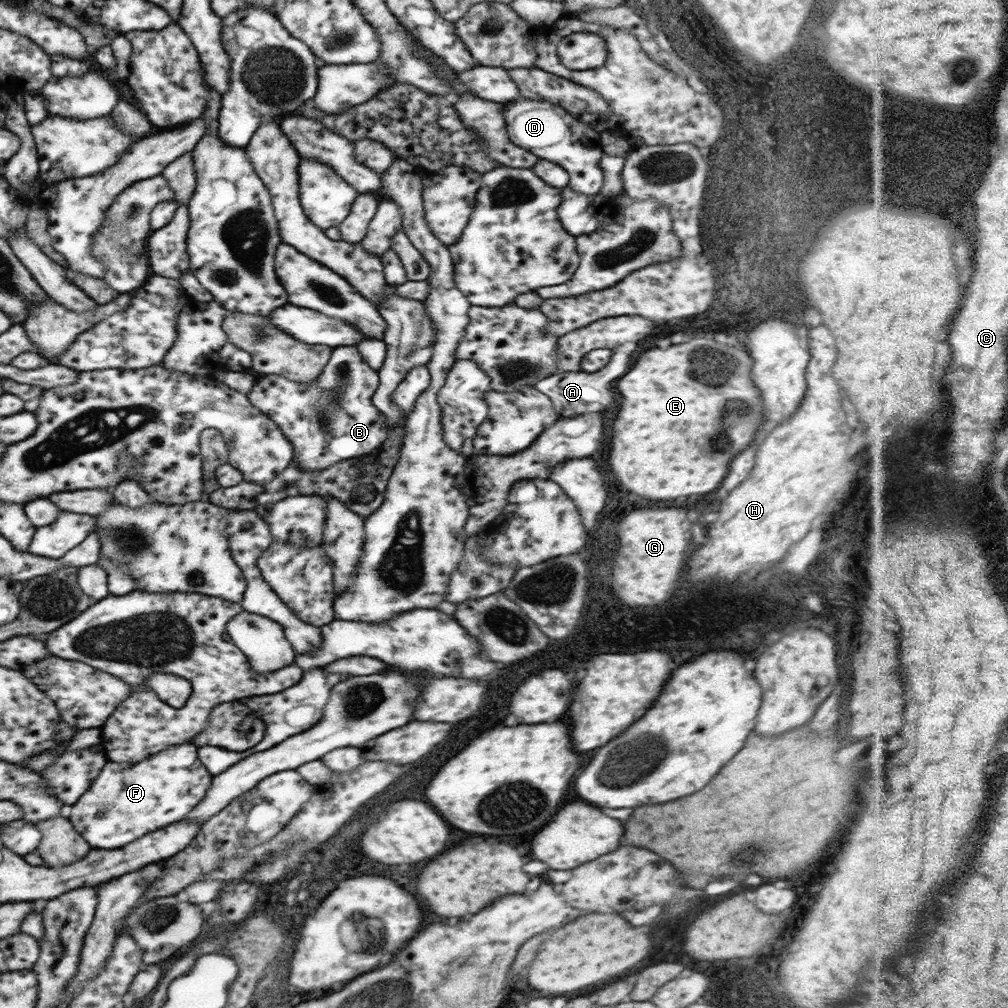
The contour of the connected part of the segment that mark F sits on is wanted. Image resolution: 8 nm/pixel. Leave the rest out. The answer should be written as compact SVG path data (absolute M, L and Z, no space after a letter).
M194 744L170 745L130 768L108 762L92 788L72 805L68 819L92 849L119 849L148 832L182 821L203 800L210 780Z

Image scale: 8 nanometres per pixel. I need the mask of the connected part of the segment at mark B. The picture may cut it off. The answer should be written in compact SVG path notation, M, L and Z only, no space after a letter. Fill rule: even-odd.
M340 346L332 350L332 358L328 366L324 366L322 374L314 383L296 383L276 374L259 374L255 378L254 386L247 397L249 401L266 416L270 417L292 443L294 462L298 462L299 469L314 470L314 468L328 468L343 460L372 453L387 439L389 426L387 418L372 402L372 395L379 385L379 374L361 358L356 346ZM328 390L341 390L340 402L328 402Z

